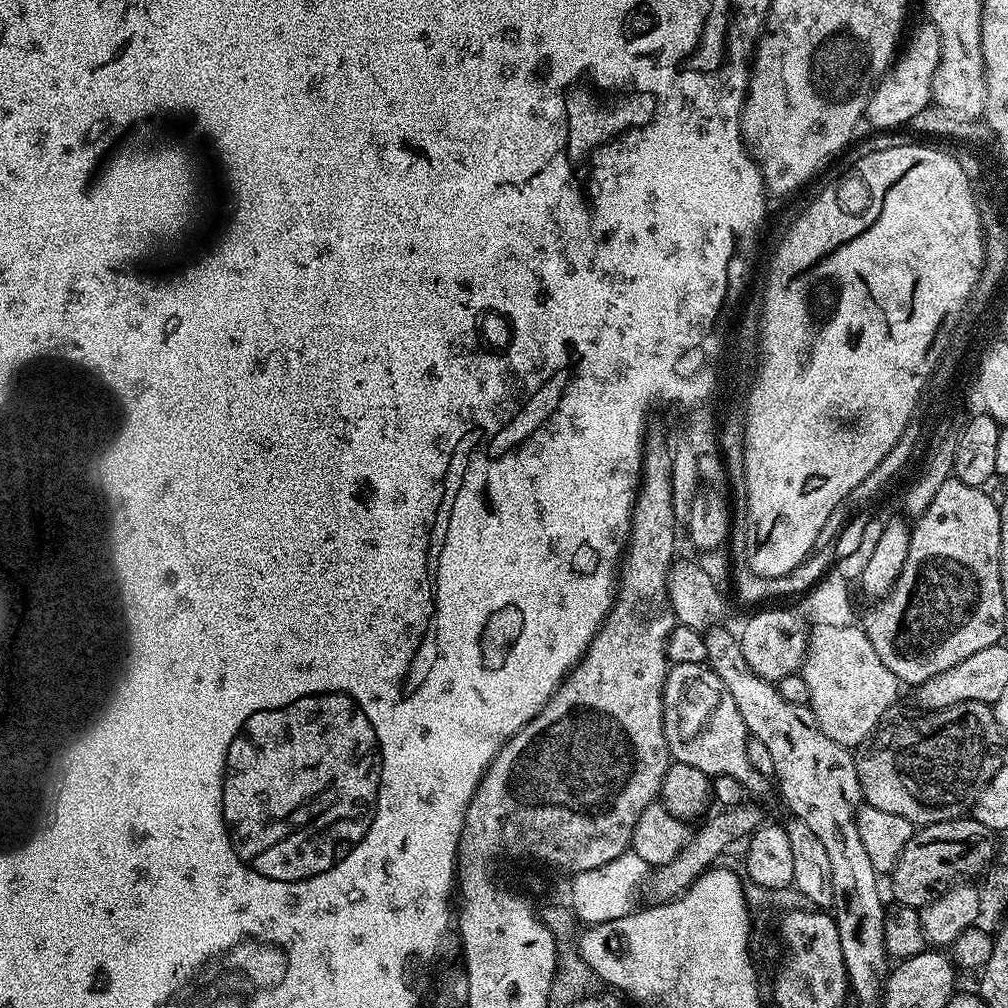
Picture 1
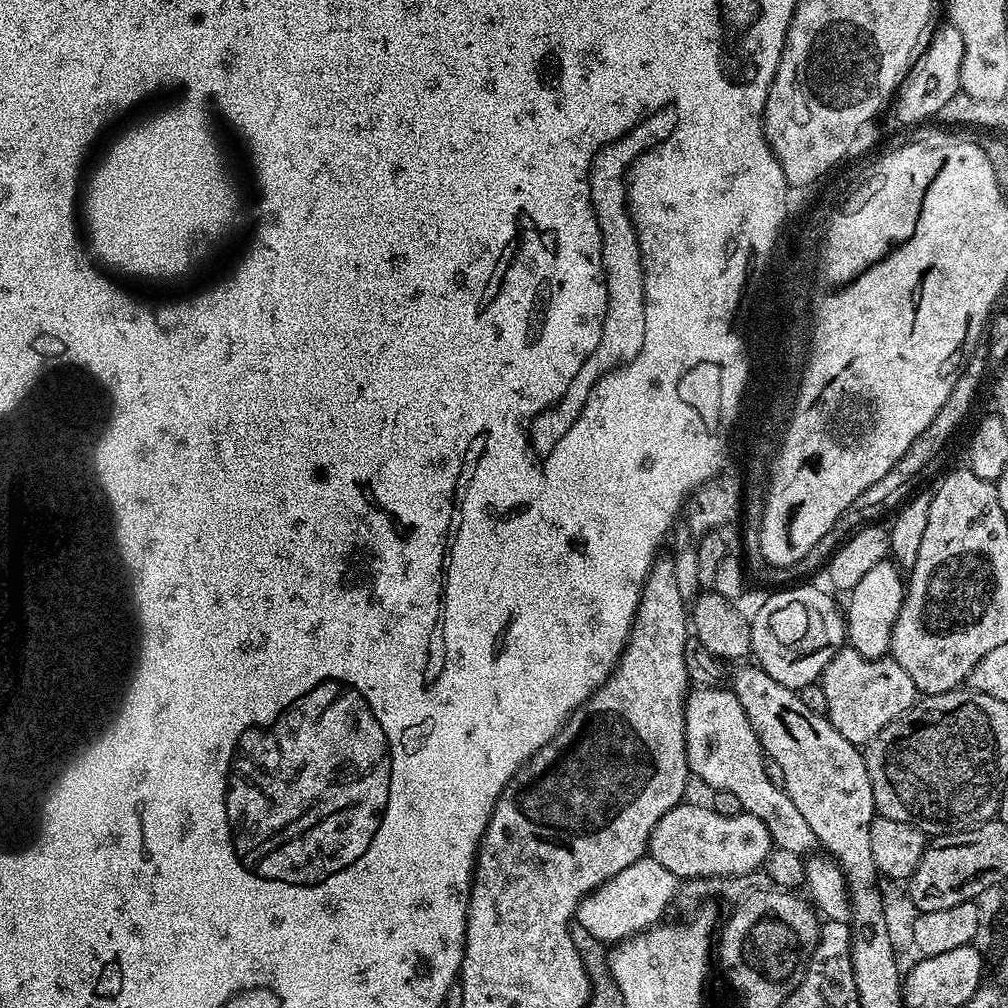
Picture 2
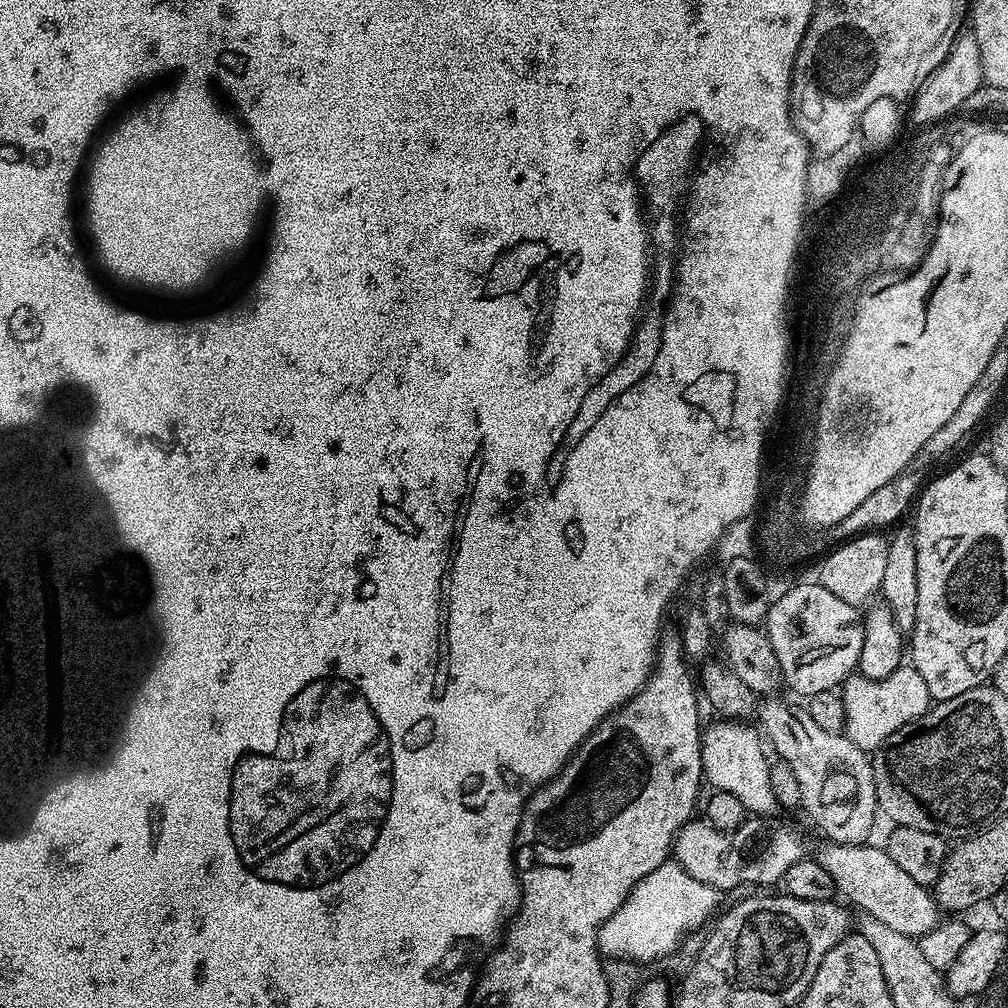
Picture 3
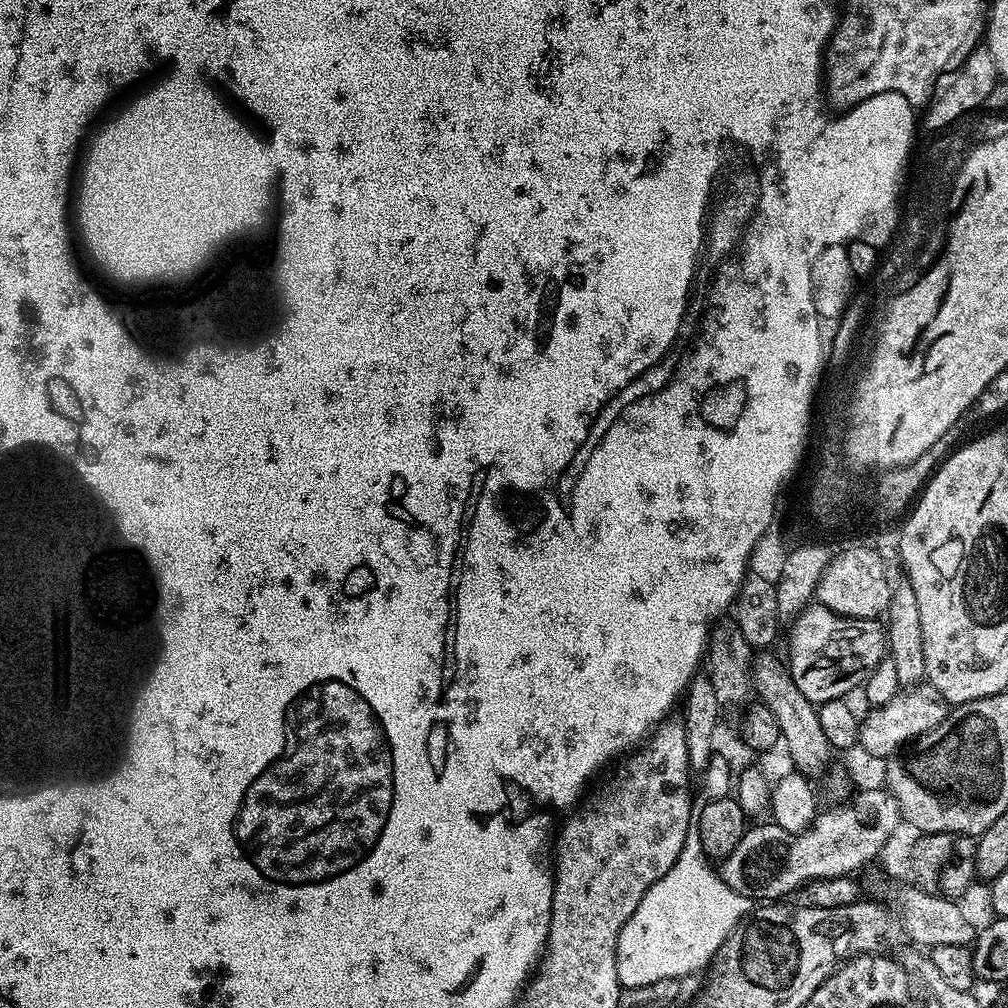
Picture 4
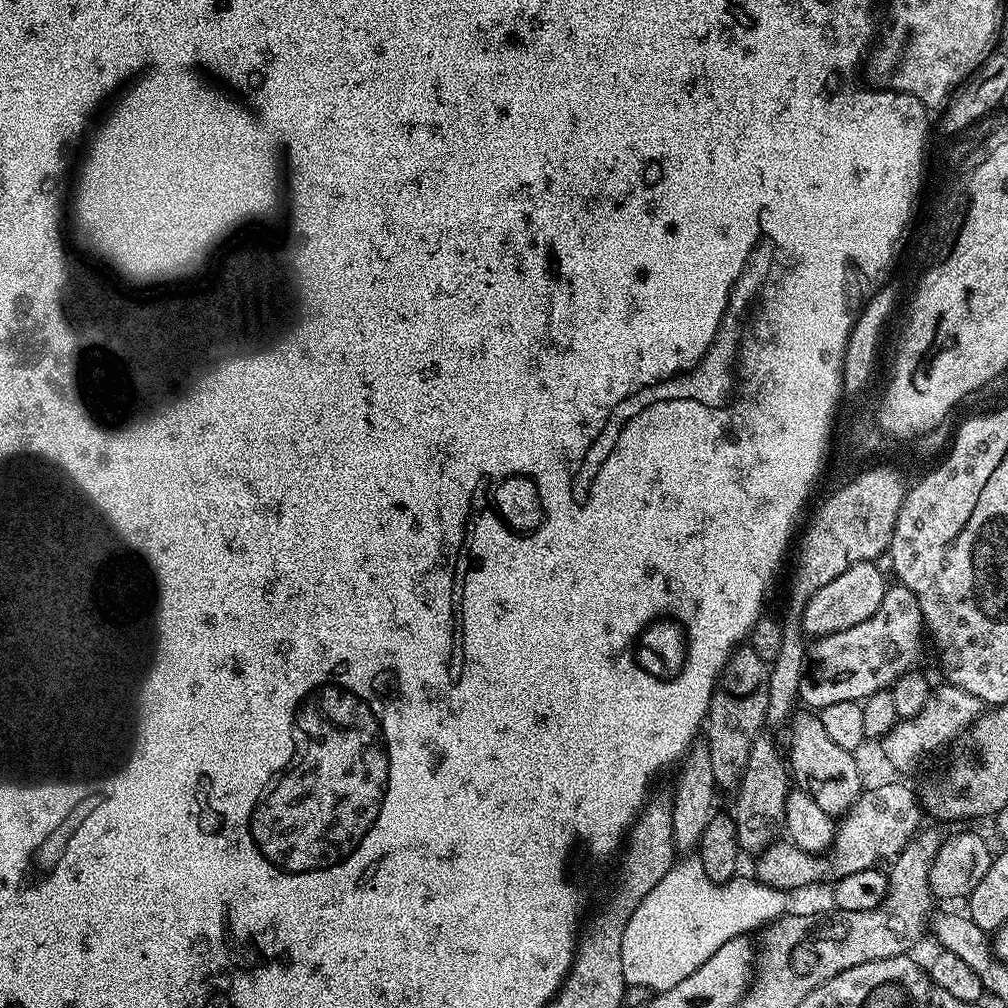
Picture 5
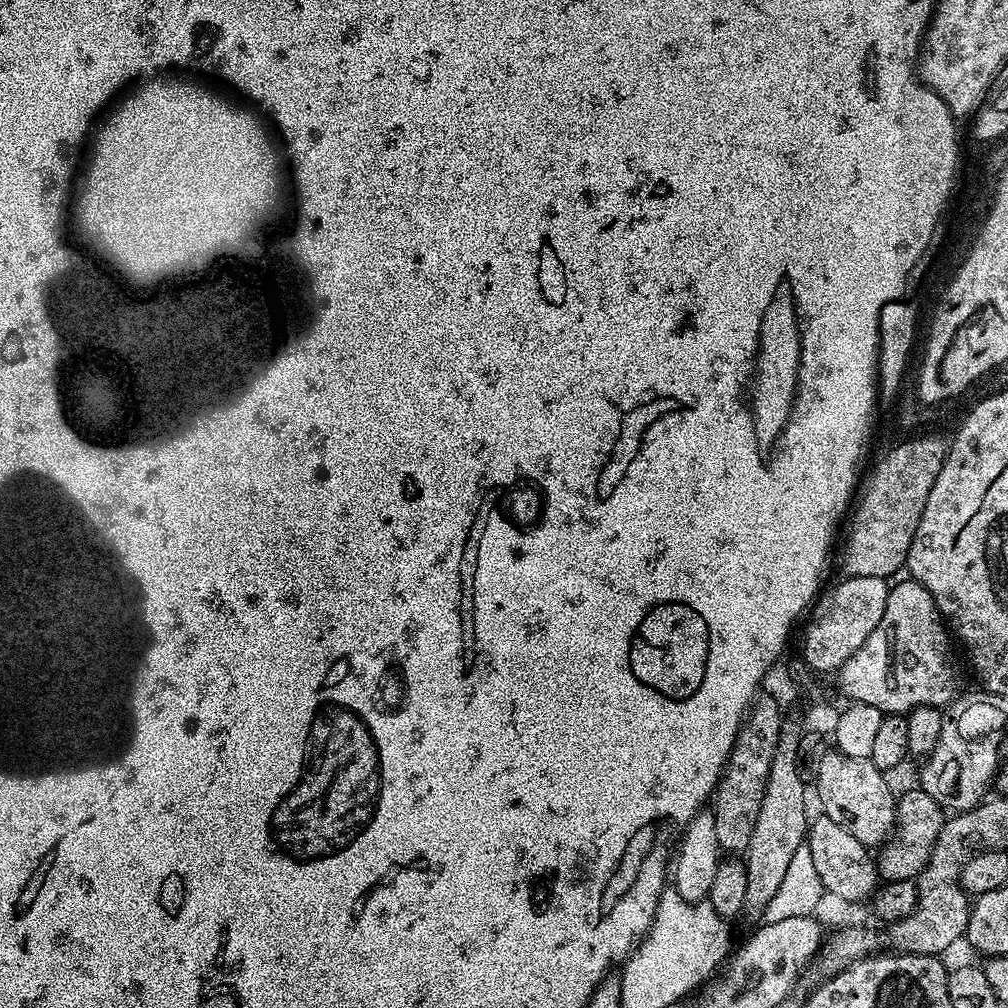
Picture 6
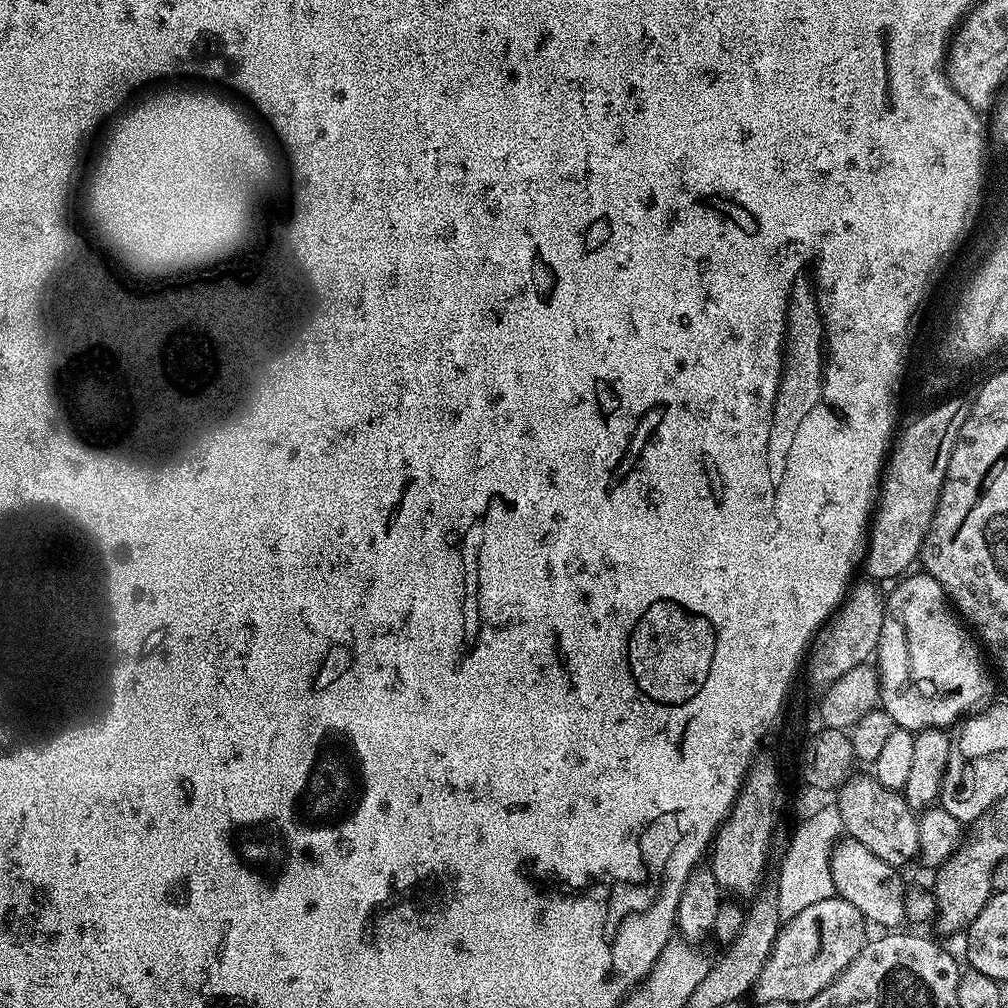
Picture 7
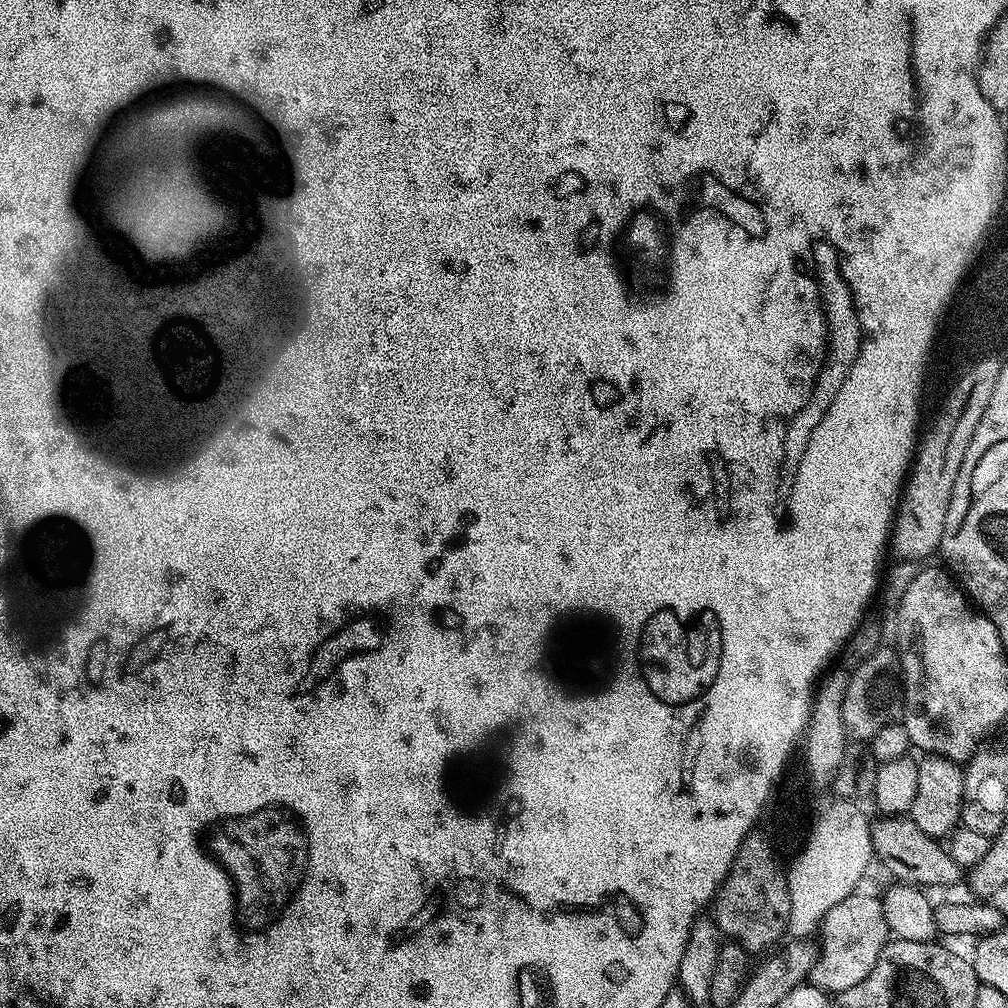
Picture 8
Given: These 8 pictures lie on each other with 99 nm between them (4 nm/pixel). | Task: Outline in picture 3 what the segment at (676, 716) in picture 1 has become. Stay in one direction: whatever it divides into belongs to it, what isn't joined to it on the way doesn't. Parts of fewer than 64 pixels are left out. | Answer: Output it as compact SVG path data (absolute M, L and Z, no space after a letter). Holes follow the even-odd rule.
M721 719L718 723L712 724L703 729L700 742L700 753L702 754L702 766L704 767L704 780L712 783L711 786L717 792L729 792L742 802L742 806L752 814L772 814L777 811L778 805L774 798L774 790L770 790L770 760L764 757L765 745L762 743L762 736L755 727L747 728L747 723L733 722L731 719ZM824 842L814 859L820 863L822 870L830 874L836 884L836 892L844 895L849 905L857 904L860 912L878 918L890 930L919 938L941 923L942 912L936 903L935 895L925 885L914 882L894 858L883 847L875 848L872 842L863 844L838 844Z

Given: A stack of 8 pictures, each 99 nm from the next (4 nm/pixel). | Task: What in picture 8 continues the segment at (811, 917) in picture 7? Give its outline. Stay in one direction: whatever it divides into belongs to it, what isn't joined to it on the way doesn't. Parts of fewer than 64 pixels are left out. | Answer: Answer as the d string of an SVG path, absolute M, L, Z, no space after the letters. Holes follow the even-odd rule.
M853 894L846 897L838 906L834 906L828 911L828 916L818 929L819 956L811 973L811 983L817 988L829 994L839 994L850 990L850 986L858 986L874 970L884 949L890 943L890 933L888 923L884 917L884 905L879 899L875 900L872 896L860 896Z

